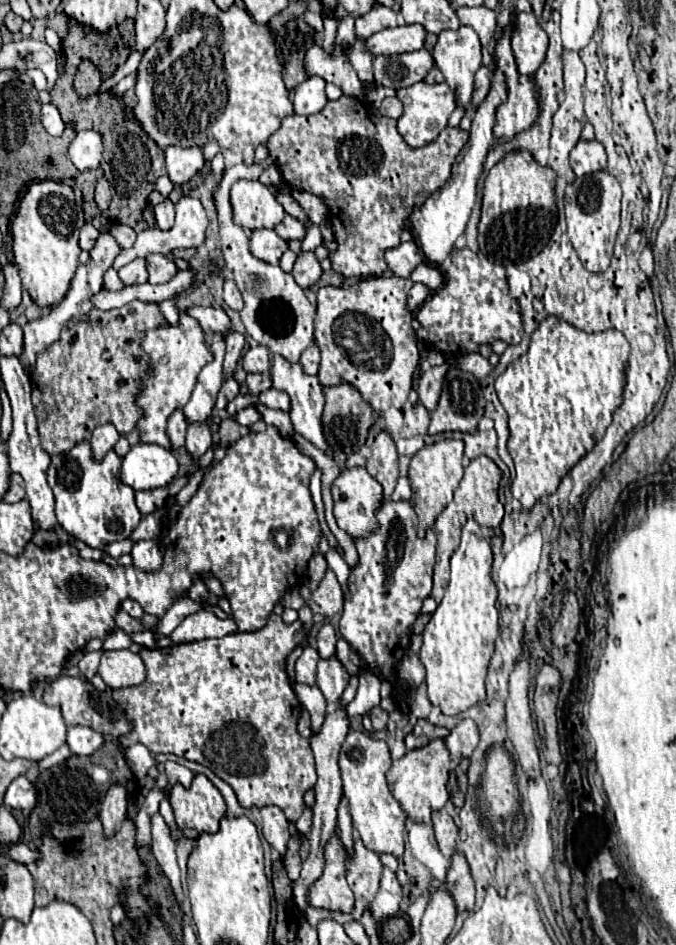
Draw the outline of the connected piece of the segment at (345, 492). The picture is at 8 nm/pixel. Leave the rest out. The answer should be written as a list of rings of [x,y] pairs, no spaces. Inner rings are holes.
[[[347,467],[339,473],[339,477],[331,485],[333,501],[335,501],[335,519],[337,525],[349,533],[353,539],[367,537],[375,529],[375,513],[381,507],[381,485],[367,473],[365,467]]]

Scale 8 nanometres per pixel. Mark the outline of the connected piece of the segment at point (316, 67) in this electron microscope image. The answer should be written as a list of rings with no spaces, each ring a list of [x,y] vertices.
[[[313,43],[305,51],[305,59],[303,59],[305,73],[309,77],[317,75],[317,77],[323,77],[325,81],[339,85],[343,89],[343,93],[349,97],[363,99],[361,81],[359,81],[357,71],[353,69],[353,65],[349,61],[351,49],[353,49],[353,45],[347,49],[343,49],[341,45],[335,45],[333,53],[325,53],[325,49],[321,49],[321,45]]]

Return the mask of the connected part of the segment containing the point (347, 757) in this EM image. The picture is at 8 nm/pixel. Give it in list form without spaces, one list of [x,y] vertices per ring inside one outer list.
[[[349,733],[341,745],[339,767],[343,777],[343,795],[349,801],[349,813],[353,817],[353,827],[359,831],[361,841],[367,849],[377,855],[389,853],[397,859],[405,851],[405,811],[401,811],[399,801],[391,795],[387,785],[387,771],[391,769],[391,755],[383,739],[367,739],[361,733]]]

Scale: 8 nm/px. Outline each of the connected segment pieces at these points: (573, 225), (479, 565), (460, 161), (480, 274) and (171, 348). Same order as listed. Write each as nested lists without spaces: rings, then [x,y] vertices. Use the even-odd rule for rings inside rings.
[[[597,171],[569,183],[565,191],[565,217],[567,237],[573,243],[585,269],[591,273],[607,271],[613,257],[613,245],[621,217],[621,187],[617,179],[607,171]]]
[[[467,519],[461,545],[451,557],[451,579],[443,601],[431,615],[423,631],[419,659],[427,669],[429,701],[445,715],[457,715],[485,699],[485,675],[493,655],[493,643],[499,633],[499,613],[495,607],[497,587],[491,579],[491,545],[481,535],[481,527]]]
[[[499,71],[493,73],[491,79],[491,91],[487,95],[487,99],[483,101],[483,105],[475,111],[475,119],[471,125],[471,137],[467,141],[467,145],[461,149],[461,153],[457,155],[455,163],[453,163],[453,171],[449,181],[437,189],[421,209],[415,209],[411,213],[411,223],[415,229],[415,239],[419,243],[419,249],[423,251],[425,259],[431,265],[441,267],[443,261],[449,257],[449,253],[453,251],[455,239],[465,231],[467,219],[471,215],[471,207],[475,205],[475,189],[477,189],[477,179],[481,175],[481,167],[485,163],[485,155],[489,151],[489,147],[493,145],[493,125],[495,125],[495,109],[505,101],[507,95],[507,87],[503,81],[503,75]]]
[[[469,247],[455,249],[451,253],[451,263],[443,273],[443,285],[435,291],[435,295],[431,293],[429,301],[425,301],[421,309],[417,309],[415,317],[421,323],[421,327],[427,329],[427,341],[433,349],[457,357],[467,353],[479,353],[481,345],[485,343],[493,345],[495,341],[505,341],[507,345],[519,345],[523,337],[523,319],[521,319],[519,301],[509,293],[505,269],[489,263],[485,257],[471,251]]]
[[[181,313],[181,323],[177,327],[159,327],[153,329],[145,335],[143,349],[151,357],[151,373],[143,381],[143,391],[137,397],[137,405],[143,409],[143,419],[139,421],[139,431],[141,431],[141,441],[145,443],[161,443],[165,449],[173,449],[169,445],[169,435],[165,433],[165,425],[169,415],[175,409],[183,409],[195,389],[195,381],[199,371],[203,369],[205,363],[211,361],[211,353],[205,345],[205,335],[201,331],[201,325]]]

